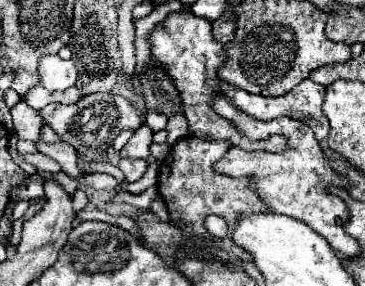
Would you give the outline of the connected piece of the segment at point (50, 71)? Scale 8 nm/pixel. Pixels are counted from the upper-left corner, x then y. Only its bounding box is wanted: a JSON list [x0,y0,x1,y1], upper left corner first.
[38,55,78,91]

